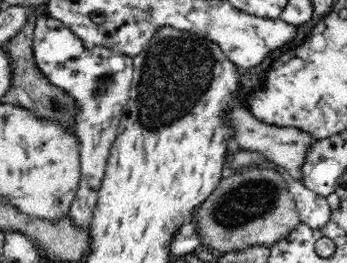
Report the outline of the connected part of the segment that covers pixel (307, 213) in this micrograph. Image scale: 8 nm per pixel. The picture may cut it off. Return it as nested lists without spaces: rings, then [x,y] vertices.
[[[286,177],[287,190],[291,193],[302,223],[311,229],[323,229],[331,219],[327,198],[304,187],[303,183]]]

